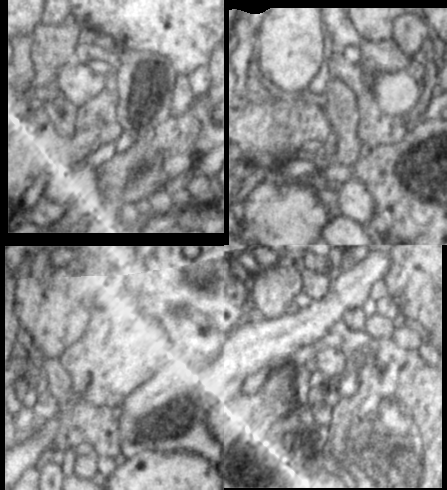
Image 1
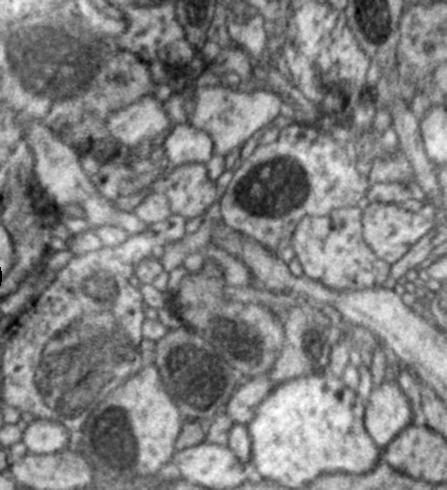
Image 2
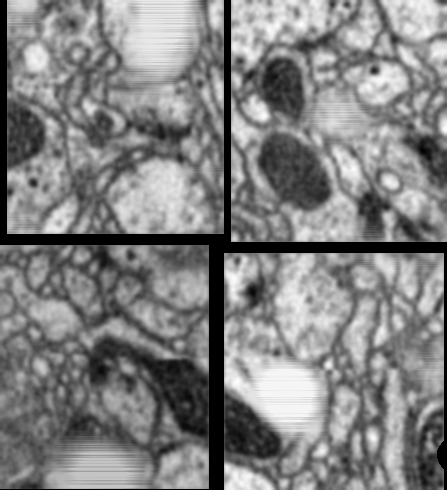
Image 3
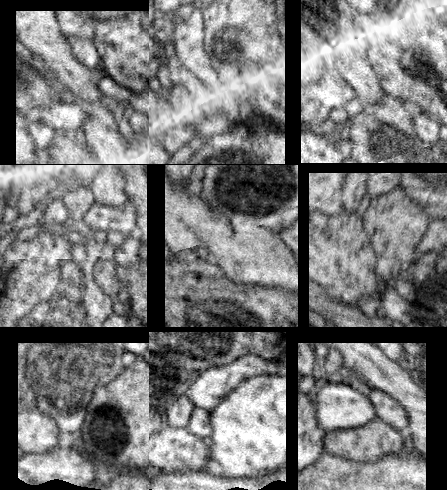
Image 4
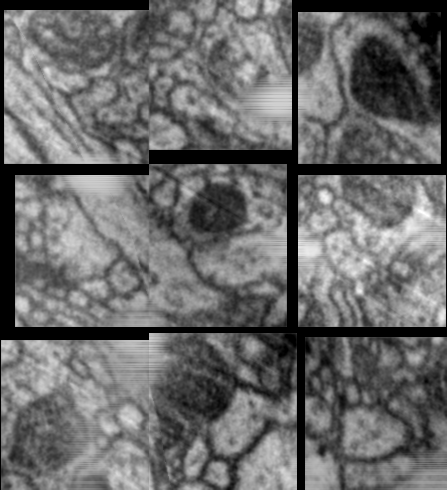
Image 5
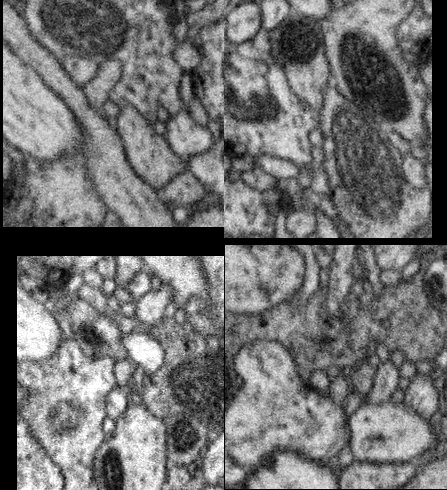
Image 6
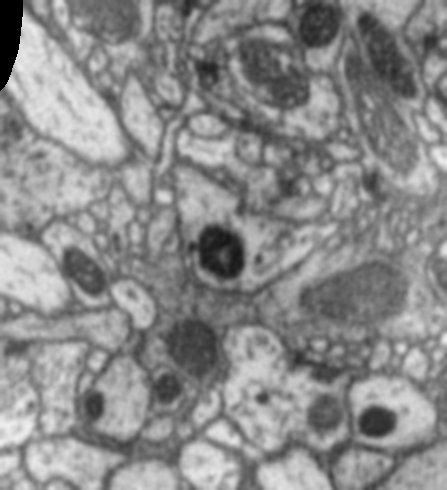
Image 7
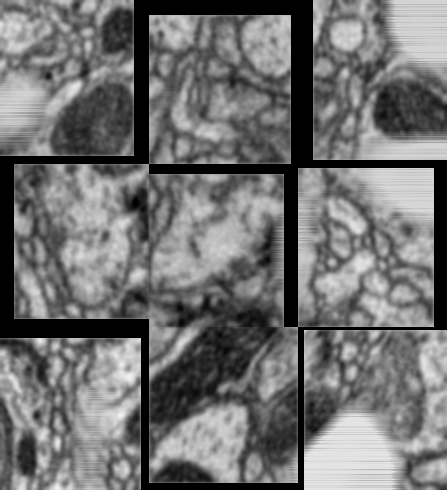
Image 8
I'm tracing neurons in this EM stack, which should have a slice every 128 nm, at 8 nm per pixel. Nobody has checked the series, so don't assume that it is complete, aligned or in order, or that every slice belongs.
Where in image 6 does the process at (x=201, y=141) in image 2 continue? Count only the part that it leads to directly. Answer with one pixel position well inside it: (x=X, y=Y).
(x=186, y=137)

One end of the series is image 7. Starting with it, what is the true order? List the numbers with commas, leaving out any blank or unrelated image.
7, 6, 5, 4, 2, 1, 3, 8

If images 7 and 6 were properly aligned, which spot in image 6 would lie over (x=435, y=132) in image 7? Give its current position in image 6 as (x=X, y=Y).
(x=413, y=150)

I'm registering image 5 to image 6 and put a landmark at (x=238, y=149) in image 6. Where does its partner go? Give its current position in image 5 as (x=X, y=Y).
(x=242, y=135)

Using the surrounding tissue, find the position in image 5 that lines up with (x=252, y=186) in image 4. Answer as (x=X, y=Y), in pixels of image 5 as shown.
(x=214, y=216)

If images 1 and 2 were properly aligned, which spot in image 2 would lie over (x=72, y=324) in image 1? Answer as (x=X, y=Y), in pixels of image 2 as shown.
(x=374, y=244)

